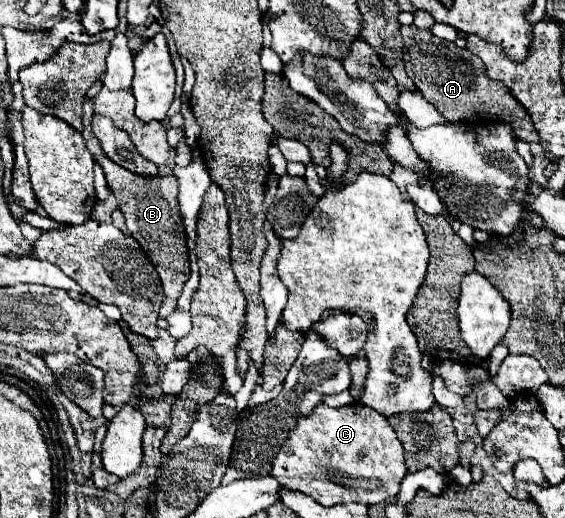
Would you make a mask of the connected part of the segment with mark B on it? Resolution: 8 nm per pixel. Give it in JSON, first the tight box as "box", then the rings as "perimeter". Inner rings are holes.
{"box":[82,100,190,317],"perimeter":[[[86,100],[83,105],[84,131],[82,131],[82,137],[86,139],[88,149],[94,155],[94,161],[100,163],[100,167],[104,169],[108,187],[118,199],[118,209],[122,211],[122,215],[126,219],[126,227],[130,229],[130,235],[140,243],[140,247],[144,249],[144,253],[150,257],[152,265],[158,271],[158,277],[162,281],[162,291],[164,291],[164,301],[162,301],[162,307],[158,313],[160,313],[160,317],[168,317],[168,313],[174,311],[178,295],[190,275],[186,235],[184,235],[182,217],[178,213],[178,201],[176,201],[178,183],[172,175],[168,175],[168,177],[156,175],[154,179],[140,179],[140,175],[134,175],[134,173],[126,171],[124,167],[118,167],[114,161],[110,161],[104,155],[98,139],[92,133],[90,124],[93,115],[93,103],[91,100]]]}

